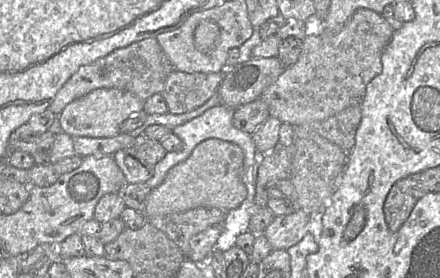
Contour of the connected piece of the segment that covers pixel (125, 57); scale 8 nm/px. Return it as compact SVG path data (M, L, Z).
M156 38L145 39L117 49L105 57L80 67L58 90L48 109L60 116L69 103L101 88L129 91L145 101L152 95L163 92L167 77L172 70L174 69Z

